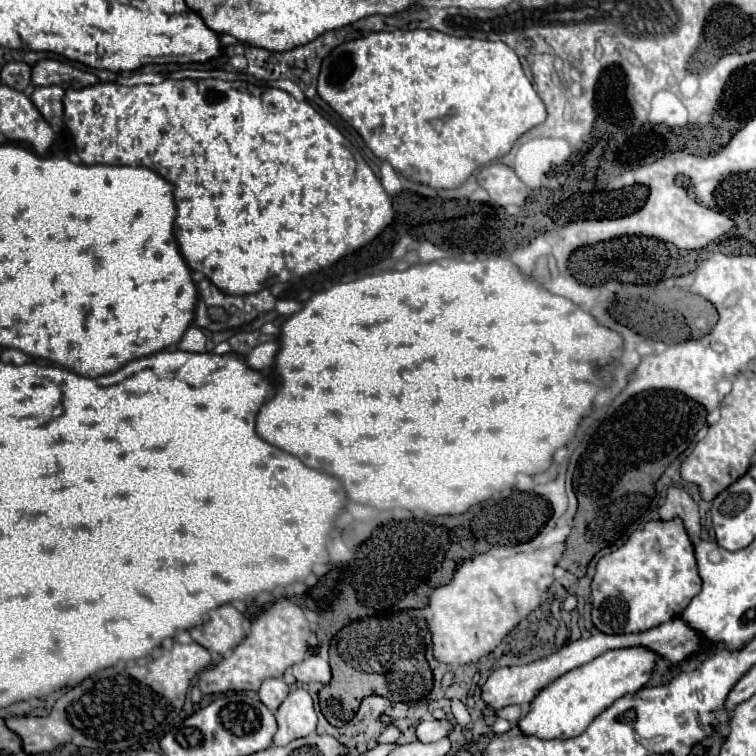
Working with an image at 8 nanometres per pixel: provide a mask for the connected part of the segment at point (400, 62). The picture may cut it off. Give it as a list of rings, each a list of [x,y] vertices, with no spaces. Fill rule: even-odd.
[[[394,30],[394,32],[370,32],[368,36],[344,42],[336,46],[326,60],[322,60],[320,66],[320,76],[318,76],[318,94],[322,100],[326,100],[352,128],[362,136],[366,146],[382,160],[390,162],[394,170],[398,170],[402,176],[406,176],[412,182],[418,184],[428,184],[432,188],[458,188],[462,186],[472,172],[480,170],[482,166],[502,158],[504,154],[510,152],[514,142],[528,132],[532,126],[538,126],[546,120],[546,108],[540,96],[536,94],[532,82],[526,78],[520,60],[516,52],[506,46],[504,42],[488,42],[488,40],[478,40],[478,38],[458,38],[458,36],[448,36],[442,32],[434,30]]]

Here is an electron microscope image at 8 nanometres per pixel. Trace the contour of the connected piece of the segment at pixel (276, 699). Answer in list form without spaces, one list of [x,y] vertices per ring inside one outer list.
[[[268,678],[262,682],[262,688],[258,692],[260,700],[272,710],[276,712],[278,706],[282,704],[282,700],[286,700],[286,696],[290,694],[290,686],[284,684],[284,680],[280,678]]]

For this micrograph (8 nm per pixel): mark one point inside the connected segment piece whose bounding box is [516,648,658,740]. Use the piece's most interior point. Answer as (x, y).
(564, 709)

